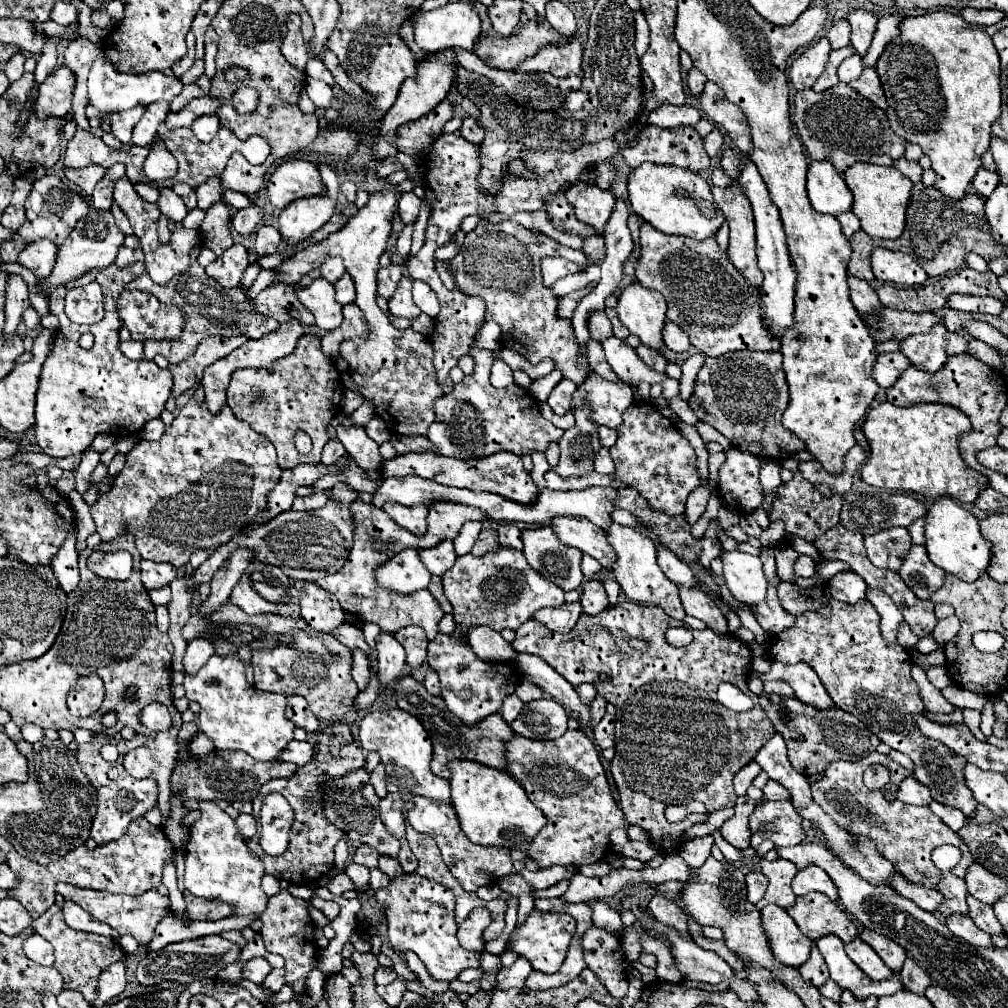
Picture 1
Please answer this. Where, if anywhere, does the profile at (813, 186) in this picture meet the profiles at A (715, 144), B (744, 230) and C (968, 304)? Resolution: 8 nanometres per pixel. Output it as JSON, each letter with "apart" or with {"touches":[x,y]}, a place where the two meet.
{"A":"apart","B":"apart","C":"apart"}

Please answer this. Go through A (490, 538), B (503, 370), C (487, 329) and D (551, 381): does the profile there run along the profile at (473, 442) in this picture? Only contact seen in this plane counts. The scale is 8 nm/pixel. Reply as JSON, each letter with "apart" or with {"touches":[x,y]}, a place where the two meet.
{"A":"apart","B":{"touches":[492,383]},"C":{"touches":[482,348]},"D":{"touches":[533,395]}}

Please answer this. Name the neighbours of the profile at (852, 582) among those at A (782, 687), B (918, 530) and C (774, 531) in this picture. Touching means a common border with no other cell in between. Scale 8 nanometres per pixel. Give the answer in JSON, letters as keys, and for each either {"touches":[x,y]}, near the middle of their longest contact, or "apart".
{"A":"apart","B":"apart","C":"apart"}

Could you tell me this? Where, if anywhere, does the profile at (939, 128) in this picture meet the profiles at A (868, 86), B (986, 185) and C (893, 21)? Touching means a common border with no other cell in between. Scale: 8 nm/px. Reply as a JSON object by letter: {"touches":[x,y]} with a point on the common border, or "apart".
{"A":{"touches":[881,88]},"B":{"touches":[976,174]},"C":{"touches":[890,41]}}

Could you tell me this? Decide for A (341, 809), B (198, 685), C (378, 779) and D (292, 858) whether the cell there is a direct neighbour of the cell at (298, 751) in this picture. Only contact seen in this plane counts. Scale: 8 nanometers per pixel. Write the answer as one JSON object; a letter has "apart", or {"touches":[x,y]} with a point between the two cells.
{"A":"apart","B":{"touches":[284,748]},"C":"apart","D":{"touches":[313,757]}}

